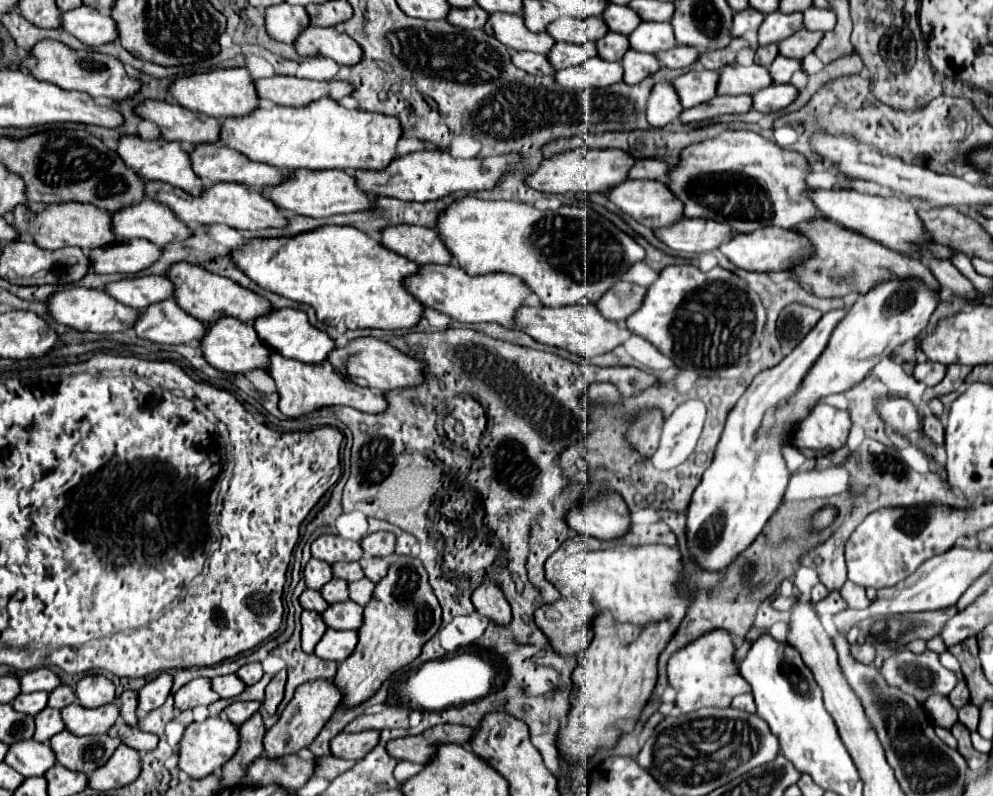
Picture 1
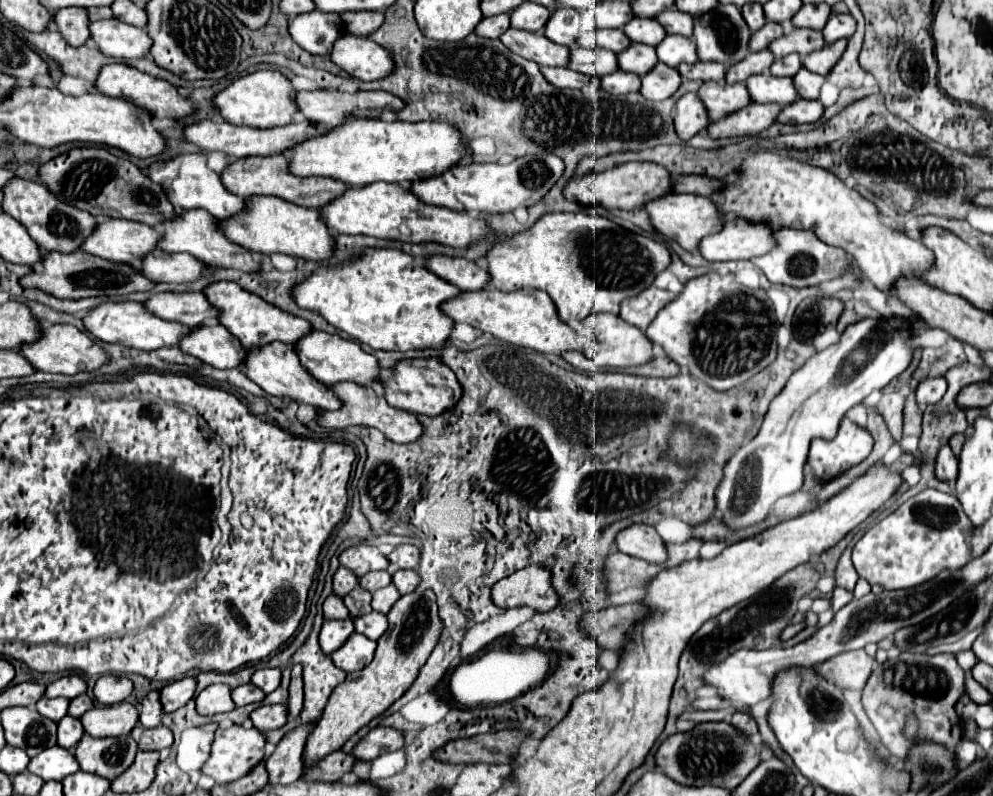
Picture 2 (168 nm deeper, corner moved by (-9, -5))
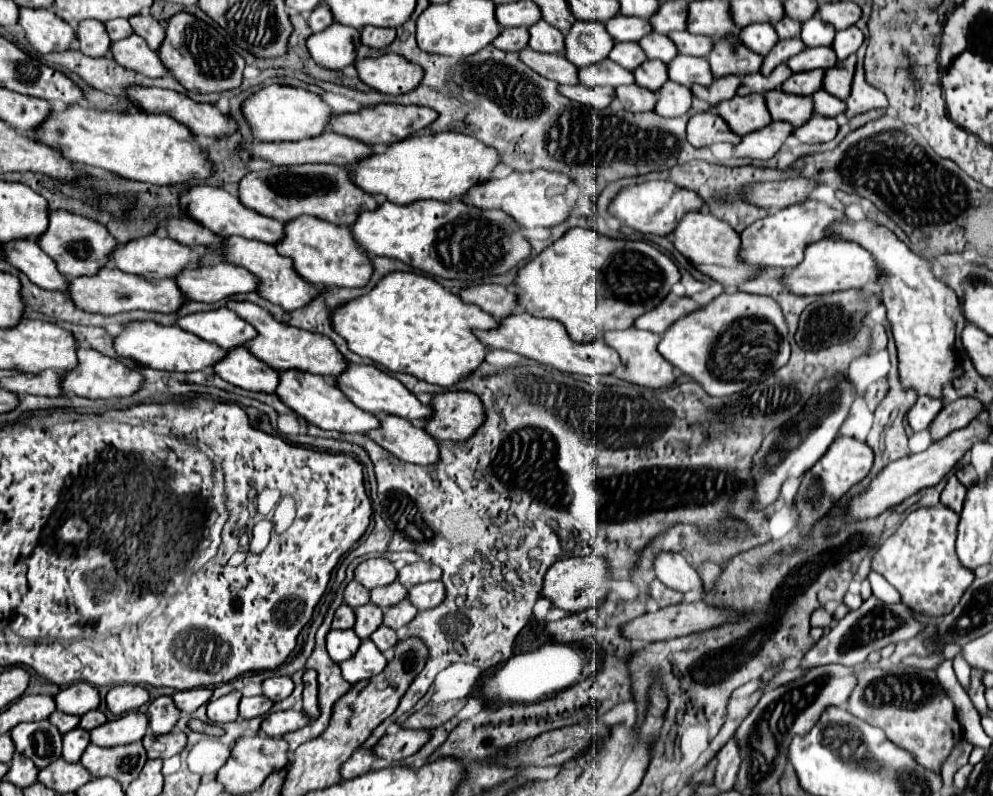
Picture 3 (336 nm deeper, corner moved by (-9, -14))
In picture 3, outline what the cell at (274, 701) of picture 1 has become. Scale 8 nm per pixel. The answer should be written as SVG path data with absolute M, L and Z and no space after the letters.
M308 669L304 673L304 693L302 693L302 703L306 709L306 715L310 715L310 719L318 719L320 715L320 705L318 705L318 681L316 681L316 673L312 669Z

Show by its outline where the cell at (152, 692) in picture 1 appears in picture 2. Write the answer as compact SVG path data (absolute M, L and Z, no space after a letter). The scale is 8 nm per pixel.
M184 676L172 684L166 684L160 690L160 702L162 702L162 710L164 712L174 712L178 708L182 708L196 690L196 680L192 676Z

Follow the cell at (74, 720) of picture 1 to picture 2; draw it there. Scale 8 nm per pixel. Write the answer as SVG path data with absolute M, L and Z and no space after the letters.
M122 702L110 708L92 708L80 718L84 732L94 738L124 736L138 722L138 710L130 702Z

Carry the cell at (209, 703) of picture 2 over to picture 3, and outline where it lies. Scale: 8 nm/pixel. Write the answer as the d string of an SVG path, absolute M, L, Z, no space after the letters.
M232 691L216 701L208 703L208 717L214 723L228 723L228 721L236 721L238 719L238 701L240 701L242 693L240 691Z

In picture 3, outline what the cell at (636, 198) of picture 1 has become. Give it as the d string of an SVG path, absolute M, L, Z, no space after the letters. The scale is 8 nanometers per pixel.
M712 213L686 215L672 233L672 243L700 273L718 281L724 291L738 291L744 281L754 279L766 269L764 265L752 265L740 259L740 235L726 221L714 217Z

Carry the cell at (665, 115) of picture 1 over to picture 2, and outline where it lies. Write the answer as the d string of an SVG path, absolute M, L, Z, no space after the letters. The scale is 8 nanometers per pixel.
M684 94L678 98L674 108L674 128L680 140L690 140L694 134L702 132L706 128L708 116L706 110L702 110L702 102L698 102L696 94Z

